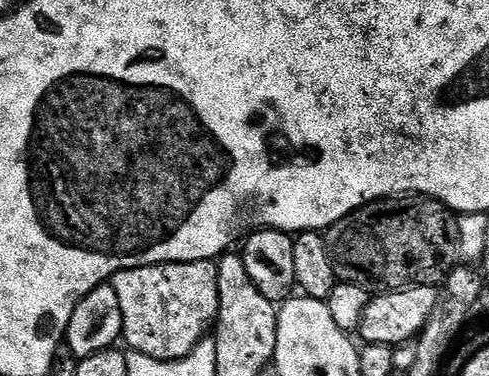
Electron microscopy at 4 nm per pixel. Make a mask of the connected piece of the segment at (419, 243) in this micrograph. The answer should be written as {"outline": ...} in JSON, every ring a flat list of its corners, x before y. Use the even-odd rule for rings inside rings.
{"outline":[[406,195,374,201,330,225,324,234,327,255,335,267,338,282,358,285,370,291,411,289,414,285,440,286,459,261,457,252,457,217,434,197]]}

